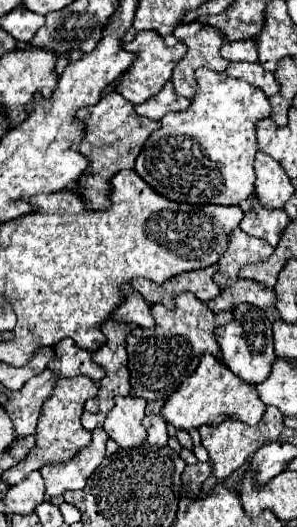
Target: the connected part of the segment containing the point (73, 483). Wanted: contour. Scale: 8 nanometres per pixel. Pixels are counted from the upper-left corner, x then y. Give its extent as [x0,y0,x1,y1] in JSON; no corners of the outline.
[39,429,109,495]

